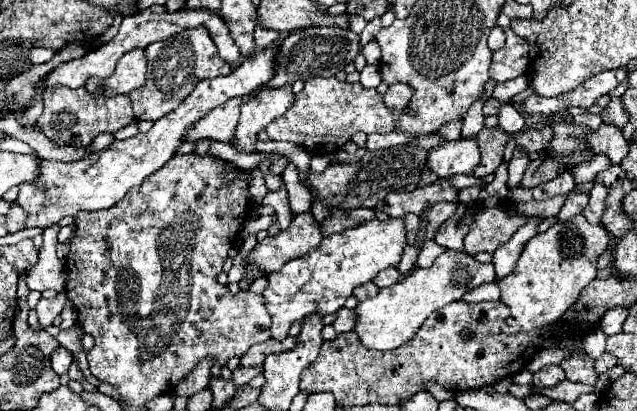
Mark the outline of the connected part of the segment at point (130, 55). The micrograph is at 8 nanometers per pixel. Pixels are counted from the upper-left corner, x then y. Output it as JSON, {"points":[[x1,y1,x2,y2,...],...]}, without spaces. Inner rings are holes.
{"points":[[144,49,128,51,120,61,114,73,106,79,92,77,86,83,86,89,94,97,116,97,128,95,132,89,138,89,146,81,146,53]]}

